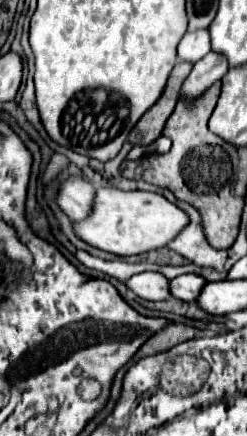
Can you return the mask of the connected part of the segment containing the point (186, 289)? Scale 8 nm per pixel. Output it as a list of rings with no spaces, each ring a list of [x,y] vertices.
[[[183,274],[183,276],[177,276],[171,280],[171,294],[179,300],[193,302],[193,300],[197,300],[201,286],[205,286],[205,284],[207,284],[207,280],[197,274]]]

